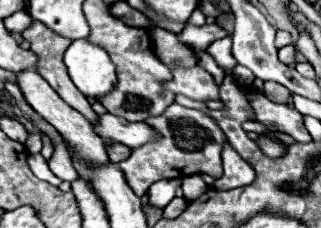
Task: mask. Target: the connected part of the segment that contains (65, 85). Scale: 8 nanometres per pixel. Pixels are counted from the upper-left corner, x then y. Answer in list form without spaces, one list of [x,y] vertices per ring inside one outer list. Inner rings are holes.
[[[33,20],[33,24],[23,32],[23,38],[31,44],[31,50],[39,56],[37,72],[55,88],[55,92],[77,112],[81,112],[91,124],[99,120],[99,114],[91,108],[89,100],[71,84],[67,68],[63,64],[63,52],[71,44],[71,40],[51,32],[43,22]]]

